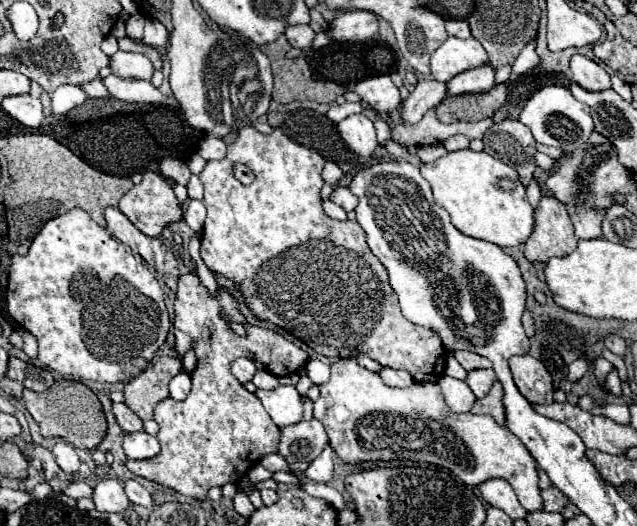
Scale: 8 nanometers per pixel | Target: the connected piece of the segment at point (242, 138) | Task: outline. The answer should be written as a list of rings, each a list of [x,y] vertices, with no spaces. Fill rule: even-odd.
[[[253,126],[241,128],[237,140],[227,146],[227,156],[221,158],[221,160],[207,162],[207,166],[199,174],[199,180],[205,186],[205,198],[203,198],[203,202],[207,206],[207,218],[205,218],[205,226],[203,226],[203,232],[201,232],[201,258],[203,258],[203,262],[207,264],[209,270],[227,276],[229,280],[233,280],[239,286],[239,290],[241,290],[241,294],[245,298],[245,304],[253,312],[255,318],[271,322],[271,324],[287,330],[289,334],[293,334],[295,338],[299,338],[301,342],[305,342],[309,348],[313,348],[317,354],[327,356],[327,358],[353,358],[357,354],[367,354],[369,358],[373,358],[381,366],[389,366],[389,368],[397,368],[397,370],[407,370],[417,382],[439,382],[445,376],[445,348],[443,348],[443,342],[441,342],[439,334],[433,332],[431,328],[423,328],[423,326],[417,326],[417,324],[411,324],[409,320],[405,320],[405,316],[399,310],[397,296],[395,296],[393,288],[389,286],[387,270],[383,268],[383,264],[373,256],[373,252],[367,246],[367,234],[365,234],[365,230],[357,222],[351,222],[351,220],[343,220],[343,222],[341,220],[333,220],[333,218],[329,218],[323,212],[323,200],[321,200],[321,188],[325,184],[325,180],[321,176],[323,166],[325,166],[325,158],[319,152],[293,142],[287,134],[283,134],[281,128],[275,128],[271,134],[261,134]],[[235,162],[241,162],[249,170],[253,170],[255,180],[253,180],[251,186],[243,186],[233,176],[233,164]]]

